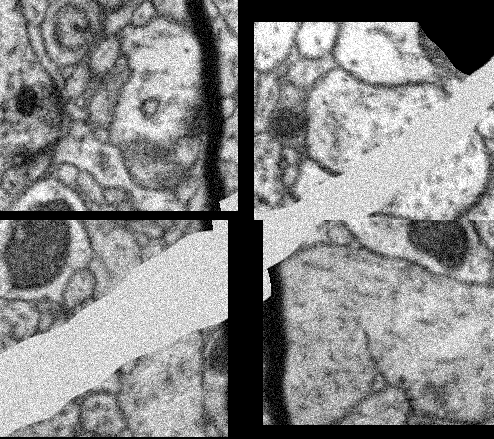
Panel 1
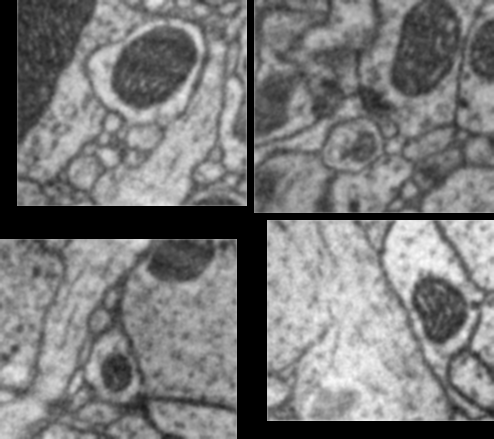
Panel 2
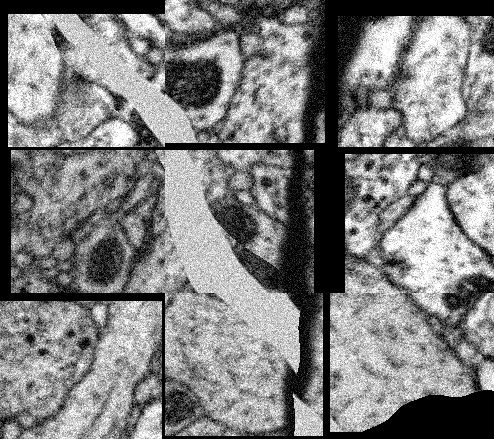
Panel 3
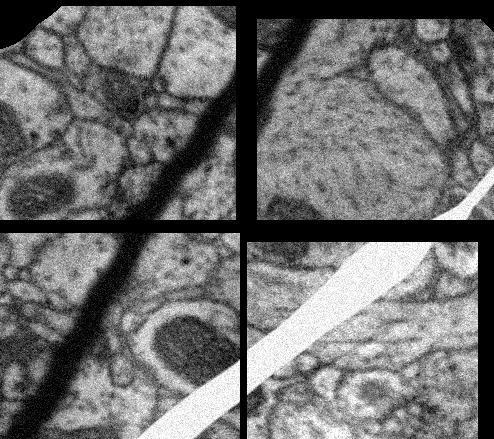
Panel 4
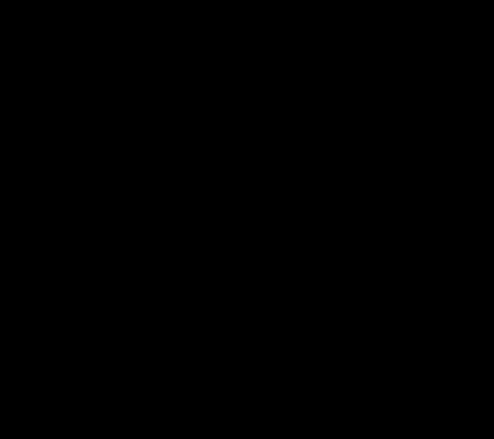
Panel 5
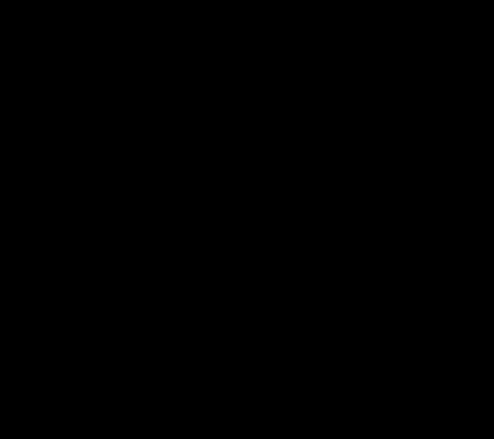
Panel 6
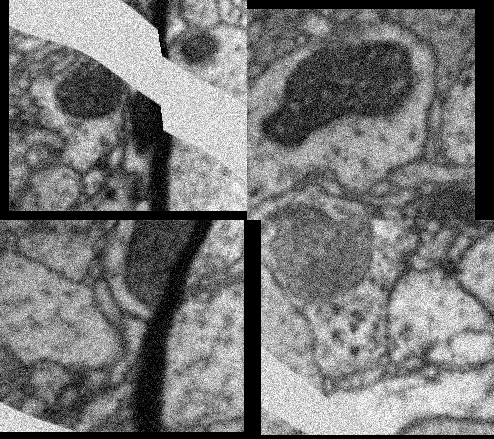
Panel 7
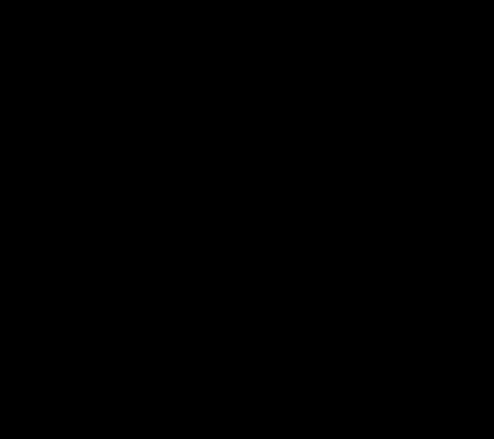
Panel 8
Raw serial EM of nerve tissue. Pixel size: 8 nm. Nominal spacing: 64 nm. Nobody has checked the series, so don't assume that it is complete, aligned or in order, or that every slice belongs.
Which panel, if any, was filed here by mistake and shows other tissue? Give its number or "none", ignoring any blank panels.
none

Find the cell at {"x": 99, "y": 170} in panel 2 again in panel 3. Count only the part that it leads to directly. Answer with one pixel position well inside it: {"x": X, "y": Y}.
{"x": 103, "y": 263}

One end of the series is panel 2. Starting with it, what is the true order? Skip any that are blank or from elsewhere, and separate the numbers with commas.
2, 1, 4, 3, 7

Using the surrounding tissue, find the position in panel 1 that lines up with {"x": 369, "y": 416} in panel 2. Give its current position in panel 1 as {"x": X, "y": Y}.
{"x": 474, "y": 365}

